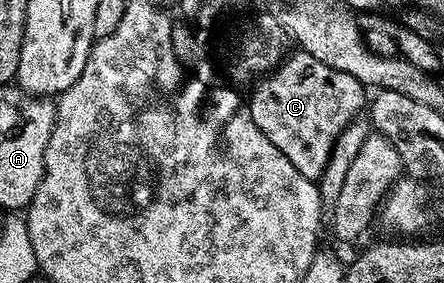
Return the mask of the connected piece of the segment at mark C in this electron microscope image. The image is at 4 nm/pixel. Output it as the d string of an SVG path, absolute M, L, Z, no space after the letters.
M303 52L289 53L271 74L255 83L254 89L250 97L254 124L302 176L313 180L322 176L342 128L366 106L366 87L361 82Z

